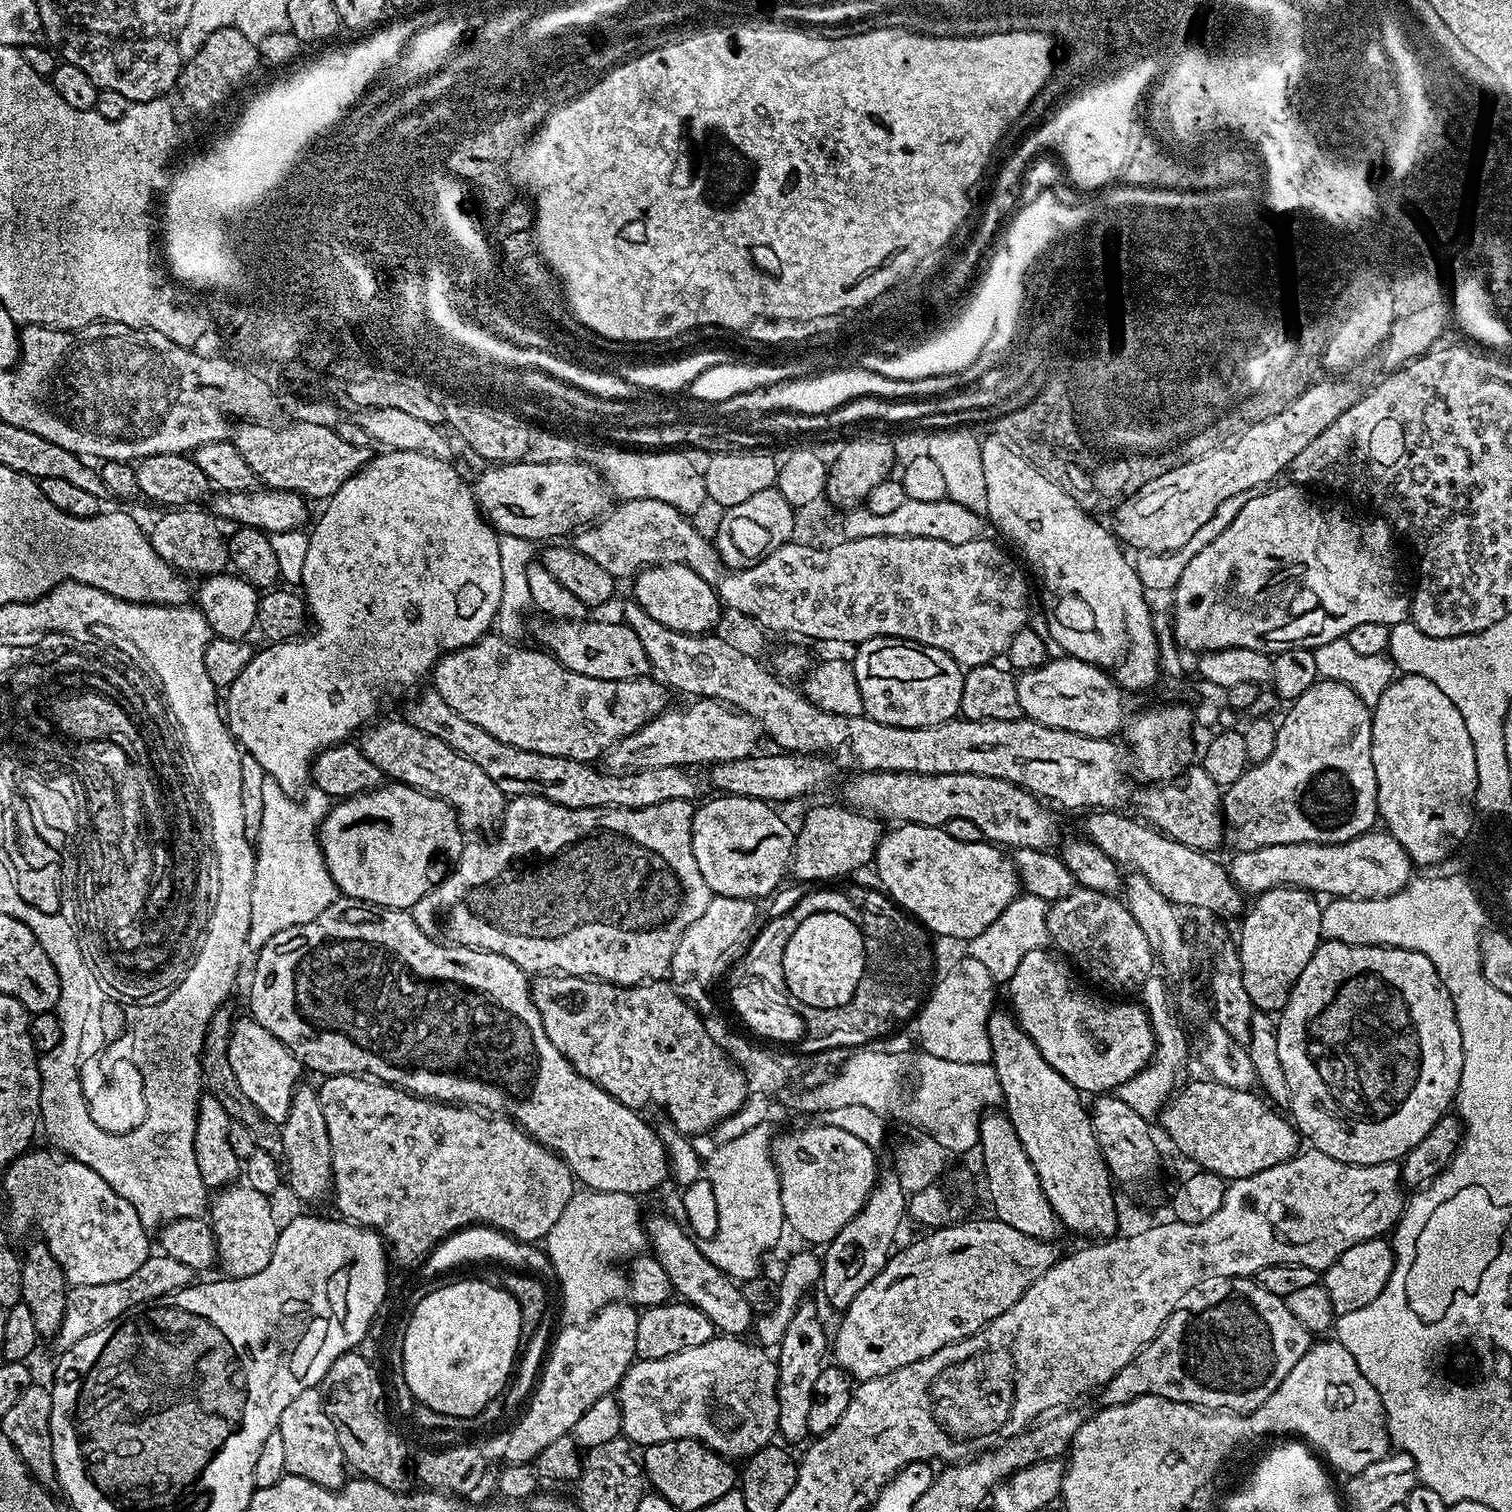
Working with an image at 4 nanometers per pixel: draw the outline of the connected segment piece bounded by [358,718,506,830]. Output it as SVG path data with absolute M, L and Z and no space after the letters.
M377 719L369 723L359 733L358 746L374 766L385 777L401 784L408 784L423 792L429 792L444 800L456 811L456 820L461 829L492 828L495 829L504 816L506 794L488 777L479 766L474 766L470 758L458 754L442 738L434 738L434 734L426 734L418 730L418 726L409 724L407 719Z

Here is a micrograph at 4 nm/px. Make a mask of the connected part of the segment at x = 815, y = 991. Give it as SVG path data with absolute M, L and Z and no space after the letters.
M822 912L811 915L791 935L780 972L797 1005L804 1008L846 1006L854 998L854 990L858 990L858 982L864 973L864 936L860 933L859 923L842 914Z

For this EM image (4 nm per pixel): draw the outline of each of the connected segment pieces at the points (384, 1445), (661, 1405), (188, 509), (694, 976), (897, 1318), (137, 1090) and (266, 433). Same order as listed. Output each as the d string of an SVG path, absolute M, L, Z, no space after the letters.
M353 1350L351 1352L347 1352L346 1354L342 1354L338 1358L334 1358L334 1366L330 1366L330 1370L326 1370L326 1374L324 1375L324 1380L322 1383L318 1385L320 1390L320 1396L324 1400L324 1409L326 1410L326 1414L330 1418L330 1422L334 1422L334 1434L338 1434L338 1446L342 1446L342 1454L344 1455L345 1465L349 1469L352 1468L353 1473L359 1474L361 1477L373 1480L374 1482L378 1482L382 1486L386 1486L392 1492L406 1492L409 1491L413 1487L414 1484L414 1476L410 1471L410 1452L408 1456L408 1448L404 1445L404 1440L399 1436L398 1433L392 1429L392 1424L388 1421L388 1416L384 1413L384 1388L386 1392L386 1384L380 1381L380 1376L376 1373L376 1368L371 1364L370 1361L367 1360L366 1357L360 1353L360 1350Z
M717 1334L702 1346L666 1358L637 1359L614 1392L620 1404L621 1433L639 1446L678 1438L697 1440L725 1458L747 1458L773 1443L778 1426L778 1364L746 1341Z
M172 506L164 510L156 520L156 525L150 528L150 539L154 550L167 564L172 565L177 573L189 574L197 572L200 578L207 578L213 574L220 574L229 567L228 536L223 532L221 521L207 507L204 506Z
M713 895L710 906L682 934L672 955L670 980L677 992L693 1005L701 1006L708 1000L708 987L720 976L724 959L740 944L744 935L753 931L757 901Z
M964 1218L959 1222L948 1224L945 1228L931 1229L927 1234L924 1234L921 1240L906 1245L904 1249L901 1247L899 1250L893 1251L892 1257L888 1259L886 1266L878 1274L878 1278L874 1278L874 1282L870 1286L866 1286L866 1290L862 1290L862 1294L858 1294L858 1298L854 1298L854 1302L850 1302L848 1308L843 1309L841 1316L844 1317L840 1320L840 1329L834 1332L834 1339L830 1344L830 1352L835 1363L856 1382L870 1378L882 1378L882 1374L890 1374L902 1366L910 1366L910 1362L930 1358L930 1354L942 1350L942 1346L950 1346L954 1342L973 1336L975 1332L985 1328L994 1318L998 1318L998 1314L1006 1314L1006 1310L1010 1310L1010 1306L1014 1306L1014 1302L1018 1302L1018 1298L1022 1298L1022 1294L1026 1294L1026 1290L1030 1290L1030 1286L1034 1282L1038 1282L1038 1278L1042 1278L1042 1274L1046 1274L1046 1270L1050 1270L1050 1266L1056 1264L1062 1255L1061 1249L1056 1249L1056 1246L1053 1241L1039 1240L1038 1238L1030 1238L1030 1234L1021 1234L1020 1231L1014 1230L1014 1226L1006 1226L1006 1222L995 1218L989 1218L989 1220L967 1220Z
M100 1028L102 1044L90 1054L82 1052L76 1058L76 1072L83 1076L79 1084L80 1098L83 1102L92 1102L86 1108L86 1116L100 1133L114 1134L116 1130L124 1134L132 1126L142 1124L149 1116L148 1094L143 1071L135 1059L135 1028Z
M302 420L291 423L285 428L271 428L273 425L268 422L244 422L237 432L235 429L236 449L242 458L246 458L252 473L259 479L261 476L264 479L261 481L269 488L298 492L313 501L324 502L374 455L371 447L350 446L350 442L338 435L335 427L314 425Z

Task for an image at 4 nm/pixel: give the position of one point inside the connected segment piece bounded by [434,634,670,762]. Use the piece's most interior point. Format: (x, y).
(528, 699)

